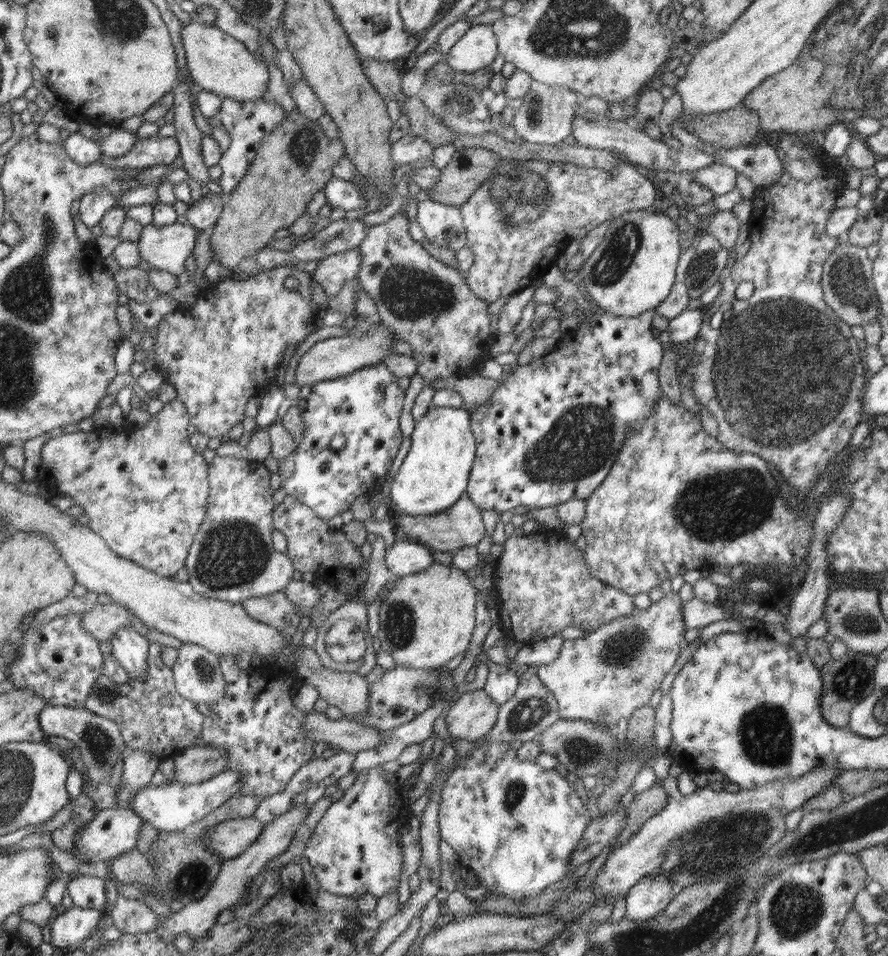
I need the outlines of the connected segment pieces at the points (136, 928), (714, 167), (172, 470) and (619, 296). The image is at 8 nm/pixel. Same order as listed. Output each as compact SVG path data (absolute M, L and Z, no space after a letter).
M118 893L110 915L113 925L124 935L152 932L159 924L159 915L144 901L128 899L122 893Z
M715 163L693 171L694 182L709 188L714 195L723 195L736 189L736 170L728 165Z
M178 398L172 399L164 403L164 407L156 414L150 417L147 425L140 429L132 430L128 434L118 434L118 432L106 432L106 436L102 438L100 434L94 431L77 431L74 433L58 433L51 437L41 448L41 464L37 472L37 478L46 488L51 491L54 500L61 500L63 497L72 498L75 502L75 511L87 518L90 527L96 534L99 534L104 543L117 556L130 560L155 574L162 577L174 578L179 570L185 567L185 560L188 558L190 546L194 542L193 536L198 532L204 517L206 516L206 507L208 506L209 497L209 465L204 461L202 453L196 453L190 447L188 428L189 414L185 404Z
M660 210L629 211L614 219L580 270L592 300L607 314L620 317L638 316L662 304L675 281L680 233L676 221Z

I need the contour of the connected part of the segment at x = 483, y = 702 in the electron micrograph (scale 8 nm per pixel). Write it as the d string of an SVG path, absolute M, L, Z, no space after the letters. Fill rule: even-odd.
M474 690L452 703L445 721L452 737L474 743L490 732L498 713L499 706L484 690Z

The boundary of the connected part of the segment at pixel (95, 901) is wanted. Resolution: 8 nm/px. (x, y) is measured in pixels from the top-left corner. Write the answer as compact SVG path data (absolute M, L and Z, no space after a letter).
M77 874L67 883L65 891L72 898L74 907L103 910L106 904L104 883L102 878Z

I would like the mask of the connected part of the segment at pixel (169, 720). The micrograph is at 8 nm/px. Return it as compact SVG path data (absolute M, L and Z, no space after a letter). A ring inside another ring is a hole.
M149 643L147 674L142 679L130 679L118 685L103 674L96 680L84 708L94 714L113 720L120 729L125 746L130 751L148 751L160 760L172 758L192 746L201 736L205 716L192 701L176 693L172 669L163 663L163 645Z

